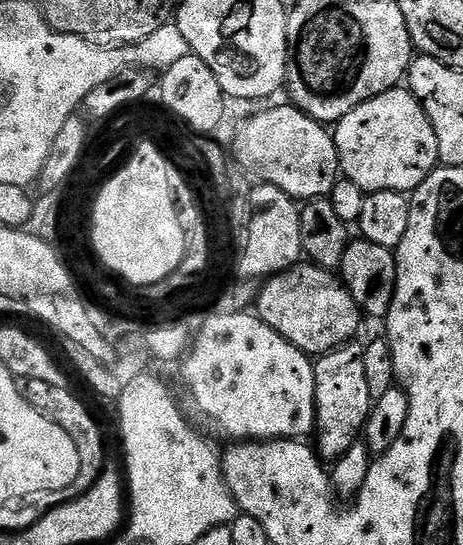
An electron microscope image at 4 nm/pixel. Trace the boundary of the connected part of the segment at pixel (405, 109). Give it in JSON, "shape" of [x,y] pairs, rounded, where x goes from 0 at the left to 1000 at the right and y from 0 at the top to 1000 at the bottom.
{"shape":[[[870,158],[842,161],[832,172],[814,172],[814,180],[797,180],[797,187],[780,187],[780,194],[754,202],[754,209],[721,229],[719,251],[732,284],[734,317],[754,334],[771,334],[788,354],[849,349],[886,356],[909,341],[909,334],[918,334],[918,327],[948,301],[944,246],[935,246],[935,231],[903,180]]]}

